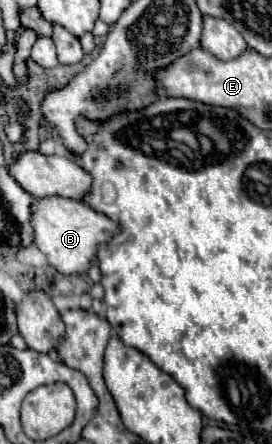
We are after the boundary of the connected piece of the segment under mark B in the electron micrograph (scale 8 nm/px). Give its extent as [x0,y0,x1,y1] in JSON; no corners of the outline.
[30,195,118,275]

